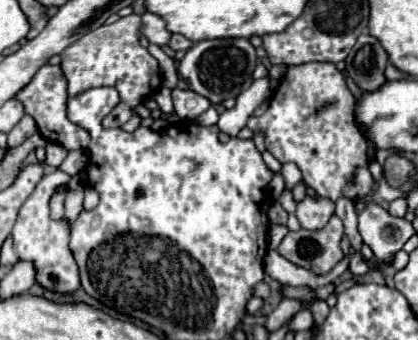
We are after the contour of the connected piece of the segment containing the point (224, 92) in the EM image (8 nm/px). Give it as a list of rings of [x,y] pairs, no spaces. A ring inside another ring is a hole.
[[[207,39],[195,43],[179,63],[179,73],[187,81],[189,89],[207,97],[213,105],[225,99],[235,99],[253,83],[253,69],[257,65],[255,47],[249,39]]]

